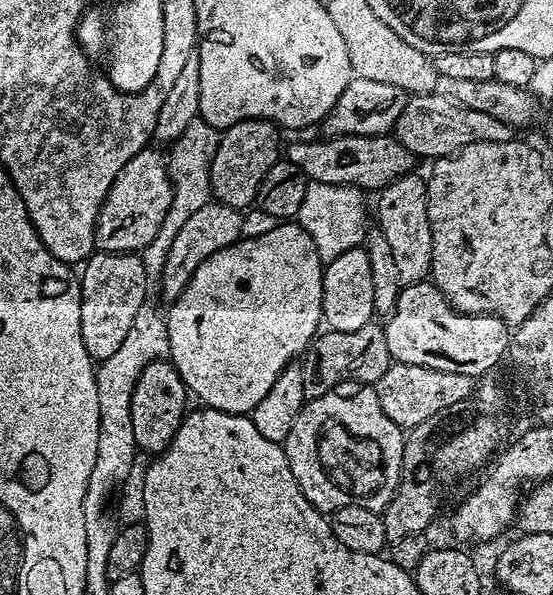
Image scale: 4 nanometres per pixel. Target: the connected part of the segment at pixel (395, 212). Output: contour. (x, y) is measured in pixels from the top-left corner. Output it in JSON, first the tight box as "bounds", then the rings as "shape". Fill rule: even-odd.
{"bounds":[377,172,433,284],"shape":[[[412,172],[405,174],[403,177],[393,180],[388,186],[384,186],[382,190],[378,191],[377,198],[379,198],[379,222],[377,222],[378,229],[382,230],[385,240],[389,240],[389,248],[393,248],[393,260],[397,263],[397,276],[400,283],[410,284],[412,282],[422,282],[430,275],[431,272],[431,253],[433,252],[433,236],[429,228],[429,220],[427,219],[427,184],[421,177],[417,176],[418,173]]]}

